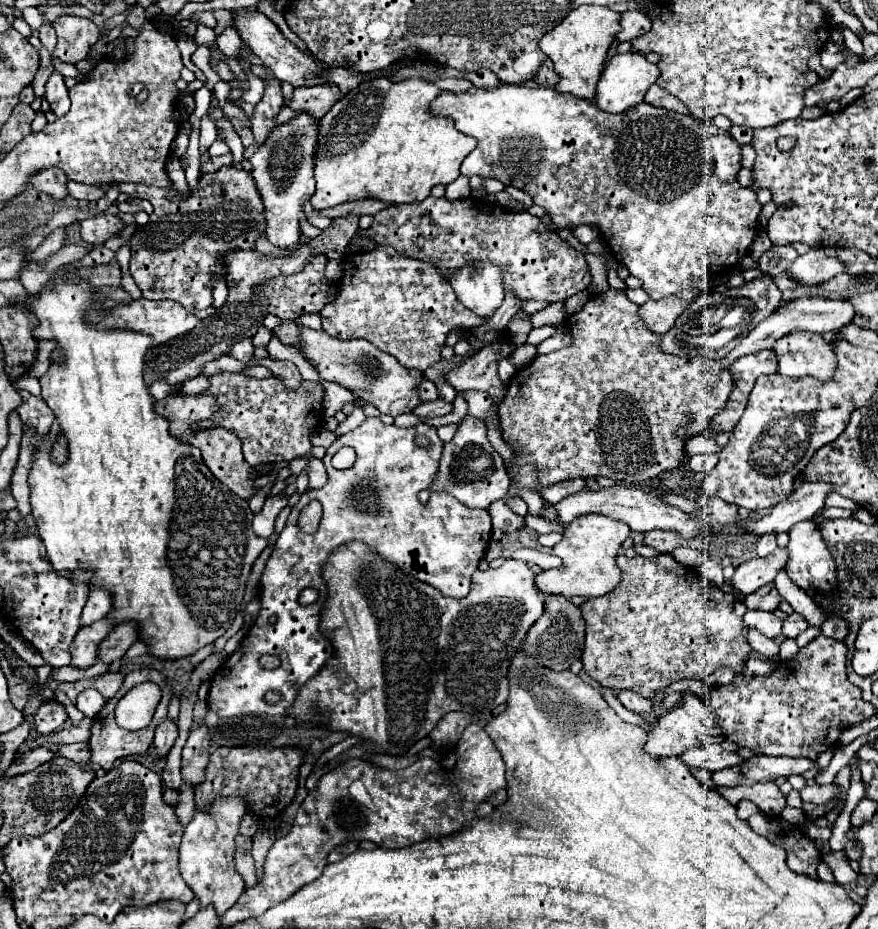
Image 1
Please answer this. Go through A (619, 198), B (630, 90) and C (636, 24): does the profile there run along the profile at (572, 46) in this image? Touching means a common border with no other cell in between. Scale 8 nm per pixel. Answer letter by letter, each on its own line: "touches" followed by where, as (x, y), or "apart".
A: touches (572, 93)
B: touches (598, 79)
C: touches (619, 25)

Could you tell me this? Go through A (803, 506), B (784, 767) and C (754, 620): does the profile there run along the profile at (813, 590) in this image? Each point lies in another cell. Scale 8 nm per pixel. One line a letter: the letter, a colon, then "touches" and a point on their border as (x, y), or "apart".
A: touches (797, 523)
B: apart
C: apart

